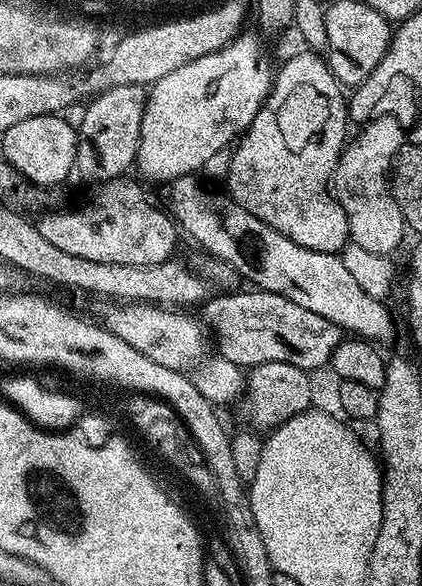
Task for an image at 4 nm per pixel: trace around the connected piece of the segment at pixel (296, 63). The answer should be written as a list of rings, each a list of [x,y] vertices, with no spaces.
[[[303,52],[292,54],[279,69],[277,66],[266,102],[233,146],[232,163],[224,184],[237,205],[256,215],[256,219],[268,223],[268,227],[288,235],[292,243],[300,243],[300,247],[308,247],[312,251],[341,254],[342,248],[351,240],[349,217],[332,192],[332,178],[348,141],[348,101],[343,86],[338,84],[330,70],[327,58],[317,52]]]

